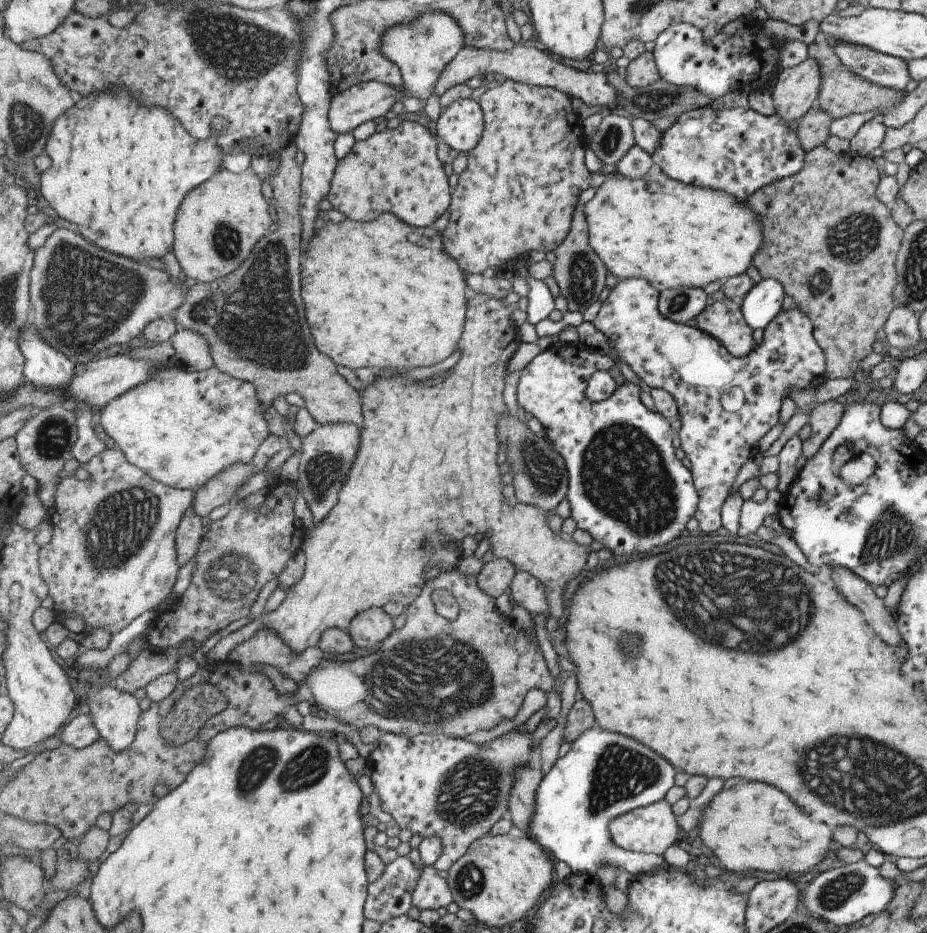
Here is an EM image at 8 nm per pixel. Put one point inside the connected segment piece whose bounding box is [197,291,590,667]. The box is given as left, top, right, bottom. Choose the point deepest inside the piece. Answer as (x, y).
(426, 469)

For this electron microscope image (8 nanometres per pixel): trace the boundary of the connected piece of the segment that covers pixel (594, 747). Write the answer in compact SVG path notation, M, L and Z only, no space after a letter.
M598 726L586 730L573 744L571 750L564 756L559 754L551 770L544 776L538 788L536 813L532 820L532 832L529 836L535 838L546 851L557 855L564 861L574 874L589 873L595 875L603 865L613 865L632 875L647 874L666 865L663 856L649 853L628 851L615 844L610 834L610 822L626 812L652 805L666 798L667 792L674 786L673 776L677 770L663 756L647 748L645 744L627 738L621 733L614 733Z

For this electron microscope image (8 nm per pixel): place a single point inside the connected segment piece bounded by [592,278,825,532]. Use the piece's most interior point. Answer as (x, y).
(726, 404)

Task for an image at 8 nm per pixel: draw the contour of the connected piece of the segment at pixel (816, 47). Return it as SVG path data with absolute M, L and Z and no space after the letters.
M821 30L817 31L813 41L808 44L808 56L814 58L820 68L820 87L815 105L829 113L833 119L847 115L862 115L863 113L877 113L873 118L879 118L898 105L907 94L904 90L896 91L864 81L852 73L839 62L839 59L834 55L829 36Z

